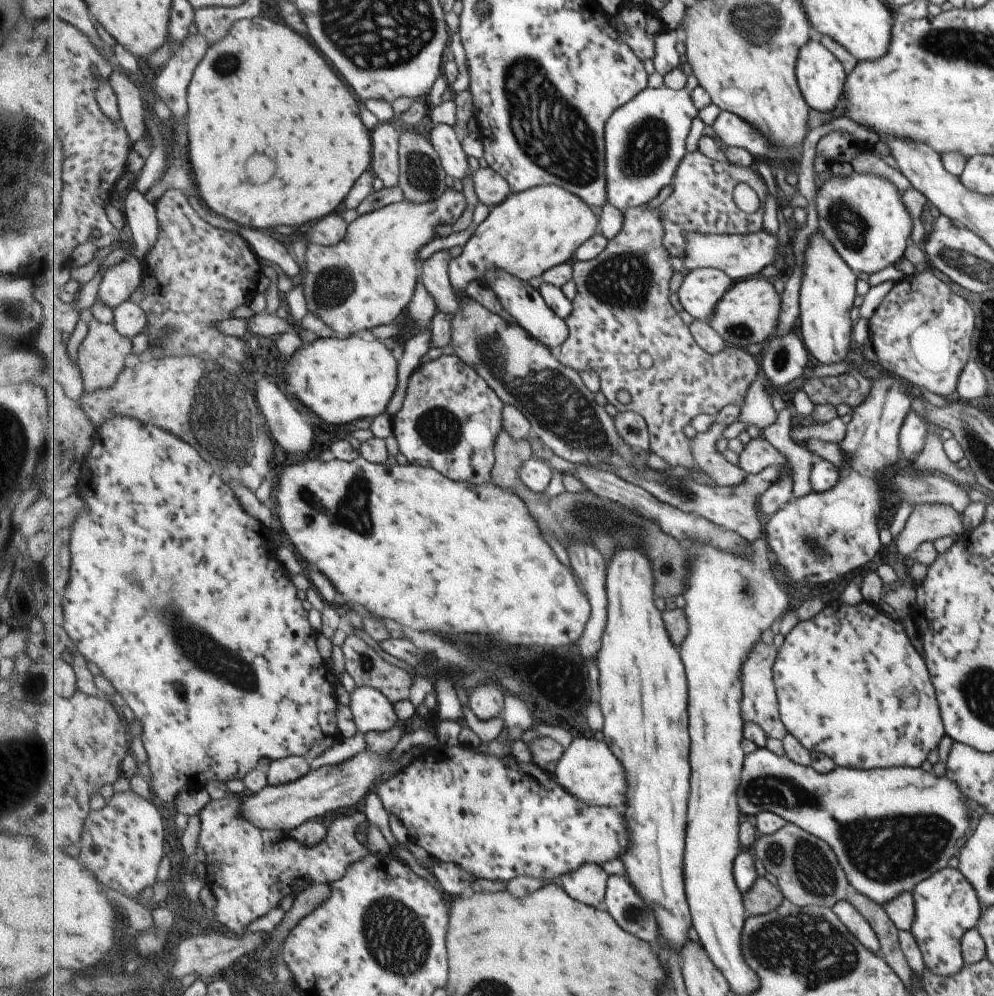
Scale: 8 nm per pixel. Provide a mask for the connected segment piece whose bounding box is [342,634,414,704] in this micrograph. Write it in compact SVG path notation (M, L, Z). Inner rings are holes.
M349 635L342 647L346 656L345 670L356 686L369 685L379 689L393 704L410 698L414 678L407 670L389 664L379 650L359 635Z

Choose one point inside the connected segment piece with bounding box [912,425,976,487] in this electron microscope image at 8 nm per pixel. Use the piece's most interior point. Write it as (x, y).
(931, 456)

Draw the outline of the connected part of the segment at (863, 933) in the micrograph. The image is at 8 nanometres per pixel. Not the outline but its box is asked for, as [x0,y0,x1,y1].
[830,900,880,957]

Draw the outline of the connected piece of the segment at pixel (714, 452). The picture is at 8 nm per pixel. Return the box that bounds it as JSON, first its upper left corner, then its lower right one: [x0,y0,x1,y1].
[692,405,747,487]

